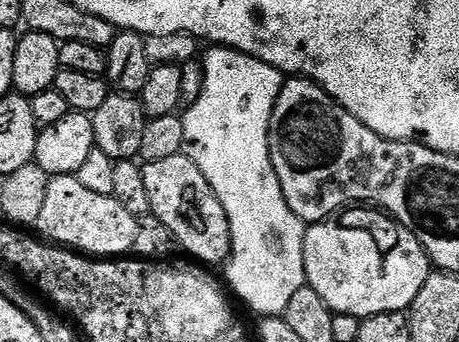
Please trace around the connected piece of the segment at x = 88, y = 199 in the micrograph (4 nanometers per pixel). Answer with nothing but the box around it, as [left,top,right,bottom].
[36,174,138,256]

